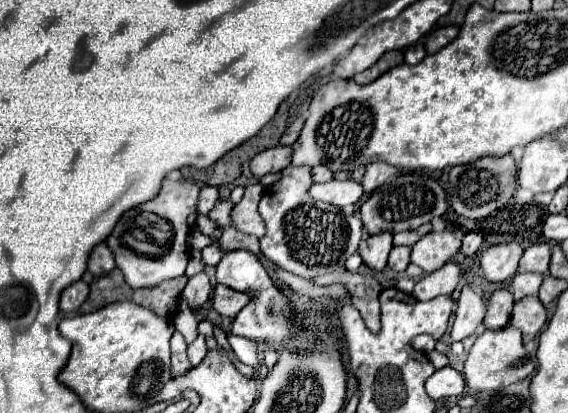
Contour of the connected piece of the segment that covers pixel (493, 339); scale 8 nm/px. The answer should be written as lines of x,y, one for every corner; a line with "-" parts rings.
506,326
502,330
486,330
482,336
476,338
474,346
470,348
470,354
464,362
464,378
470,390
482,392
482,390
502,390
514,382
524,380
534,372
534,364
520,366
522,360
526,360
528,354
522,346
520,330
514,330
514,326

